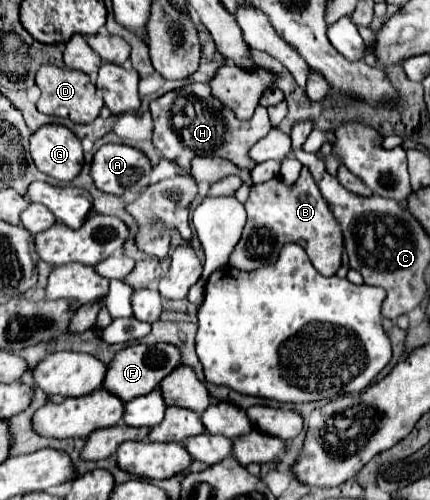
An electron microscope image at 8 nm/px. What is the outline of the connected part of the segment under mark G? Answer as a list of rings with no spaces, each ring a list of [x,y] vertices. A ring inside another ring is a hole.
[[[44,125],[30,137],[36,167],[58,181],[72,181],[84,165],[80,139],[64,125]]]

